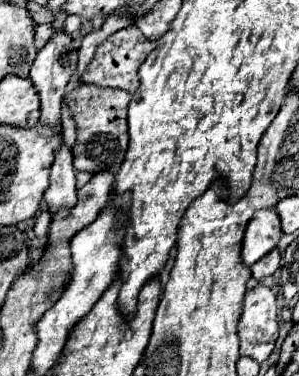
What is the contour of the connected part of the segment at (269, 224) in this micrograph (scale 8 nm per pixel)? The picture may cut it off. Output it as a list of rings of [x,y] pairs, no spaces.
[[[263,209],[253,215],[247,225],[243,239],[243,263],[251,267],[255,261],[265,257],[271,249],[277,247],[281,239],[281,221],[277,221],[275,209]]]

